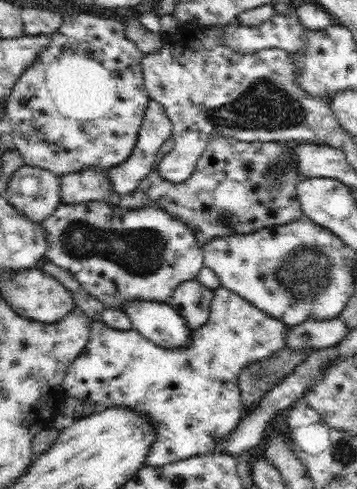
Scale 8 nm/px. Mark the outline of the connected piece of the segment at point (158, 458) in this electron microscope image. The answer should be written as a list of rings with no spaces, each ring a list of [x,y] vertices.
[[[218,287],[213,290],[208,322],[198,330],[192,331],[192,339],[184,347],[166,349],[146,339],[133,328],[129,331],[118,331],[108,327],[104,321],[93,321],[90,337],[84,350],[71,363],[62,388],[67,395],[91,401],[100,409],[106,407],[127,407],[141,411],[155,431],[145,465],[163,467],[192,456],[204,455],[216,451],[219,443],[232,433],[242,417],[241,391],[238,375],[242,367],[252,361],[263,361],[275,355],[276,351],[286,348],[286,326],[260,308],[244,299],[236,292]]]

